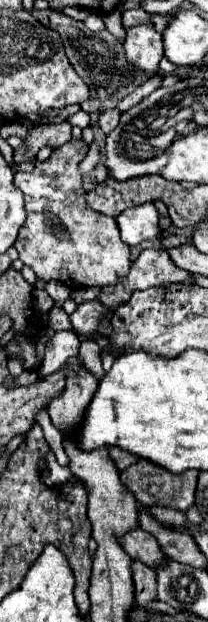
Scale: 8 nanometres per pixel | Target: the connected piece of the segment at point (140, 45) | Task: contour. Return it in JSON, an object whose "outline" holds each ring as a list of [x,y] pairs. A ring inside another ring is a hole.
{"outline":[[[152,25],[130,27],[124,41],[124,49],[126,61],[132,67],[142,69],[148,77],[154,77],[158,73],[164,49],[162,49],[162,35],[156,33]]]}

